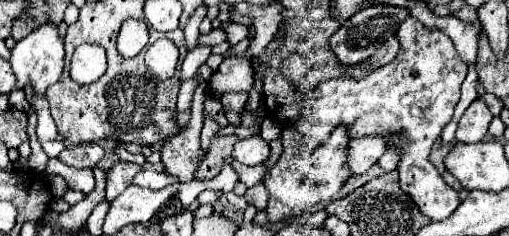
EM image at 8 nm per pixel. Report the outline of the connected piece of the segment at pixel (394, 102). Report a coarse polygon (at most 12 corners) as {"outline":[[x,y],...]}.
{"outline":[[409,16],[393,62],[309,92],[313,150],[339,124],[401,132],[399,184],[431,220],[461,204],[428,155],[467,64]]}

